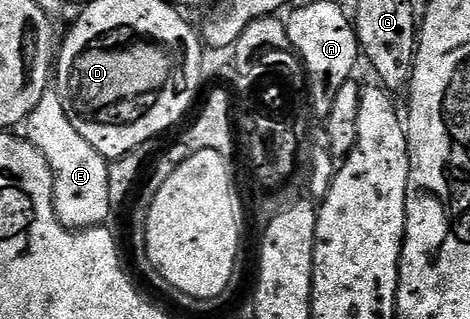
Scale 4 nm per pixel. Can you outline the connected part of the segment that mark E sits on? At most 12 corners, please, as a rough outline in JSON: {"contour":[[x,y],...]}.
{"contour":[[49,86],[24,130],[51,168],[60,224],[103,225],[109,161]]}

